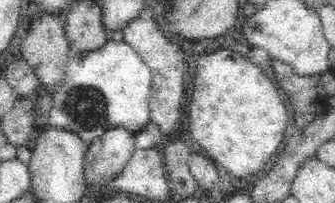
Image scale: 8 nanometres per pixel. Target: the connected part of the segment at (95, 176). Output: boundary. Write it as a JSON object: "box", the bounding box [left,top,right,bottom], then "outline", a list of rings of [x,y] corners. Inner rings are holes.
{"box":[84,127,136,187],"outline":[[[117,127],[97,137],[87,147],[84,156],[84,177],[91,187],[109,186],[109,182],[123,173],[136,151],[136,137]]]}

